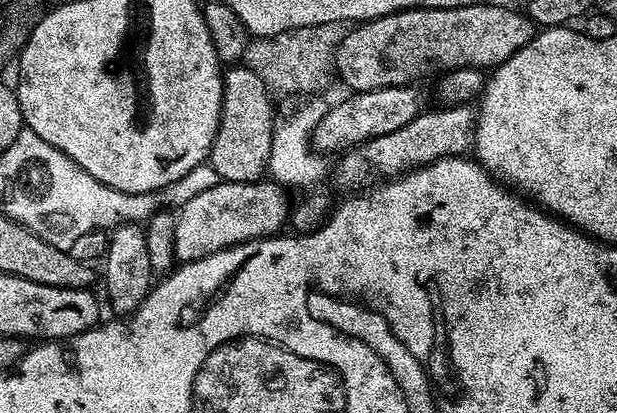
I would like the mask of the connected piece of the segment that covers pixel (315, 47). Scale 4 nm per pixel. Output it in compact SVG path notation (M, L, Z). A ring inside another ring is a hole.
M329 21L328 24L310 25L288 29L276 36L253 39L246 47L245 63L267 87L278 92L317 93L317 88L328 82L327 72L333 67L333 58L338 46L350 29L349 23Z

